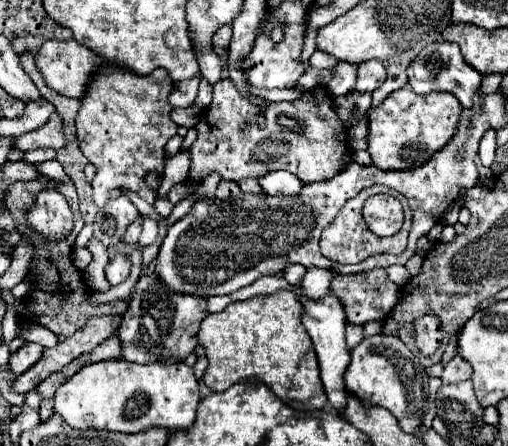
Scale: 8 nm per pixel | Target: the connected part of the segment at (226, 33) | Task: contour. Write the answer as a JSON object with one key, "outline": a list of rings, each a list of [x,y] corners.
{"outline":[[[230,25],[220,27],[220,29],[214,33],[212,39],[214,39],[214,41],[212,41],[214,47],[227,49],[228,45],[230,45],[230,39],[232,39],[232,27],[230,27]]]}

